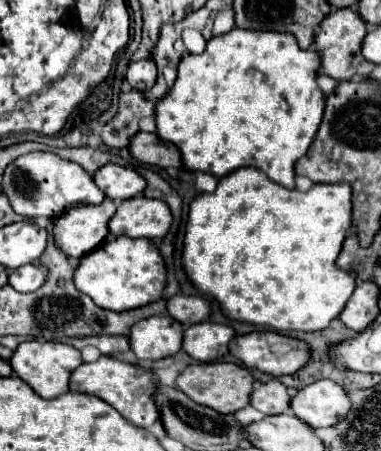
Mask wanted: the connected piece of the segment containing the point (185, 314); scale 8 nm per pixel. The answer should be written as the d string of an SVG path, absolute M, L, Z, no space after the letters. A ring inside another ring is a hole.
M176 294L166 302L166 312L170 318L180 322L184 328L196 322L202 322L210 314L210 302L202 296L184 296Z

